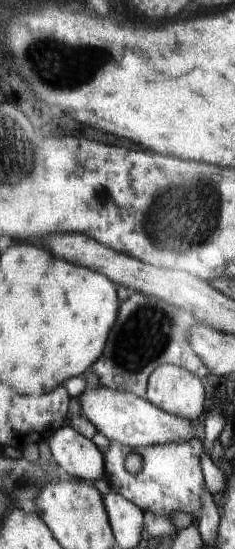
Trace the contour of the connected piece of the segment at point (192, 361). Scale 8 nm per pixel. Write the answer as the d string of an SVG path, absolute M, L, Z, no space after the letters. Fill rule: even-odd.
M138 291L130 292L124 301L124 308L120 308L120 324L116 324L112 340L107 340L108 348L104 348L104 356L100 356L100 360L88 369L89 385L92 388L131 392L145 398L148 377L164 363L188 369L200 379L205 377L210 370L190 344L191 328L196 323L191 313L168 301Z

